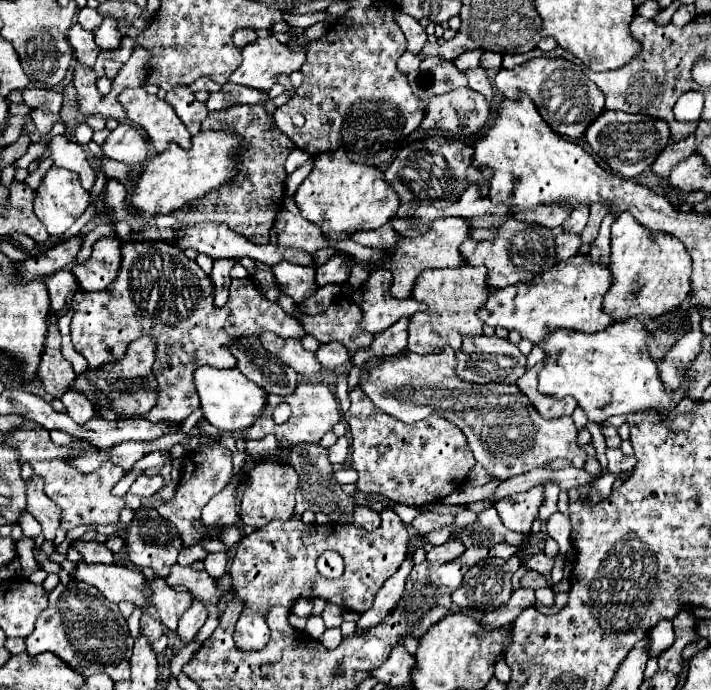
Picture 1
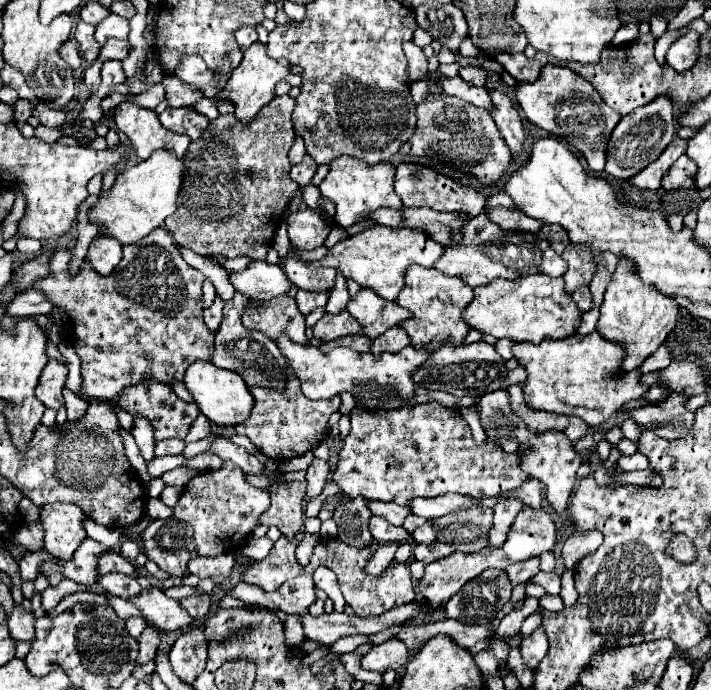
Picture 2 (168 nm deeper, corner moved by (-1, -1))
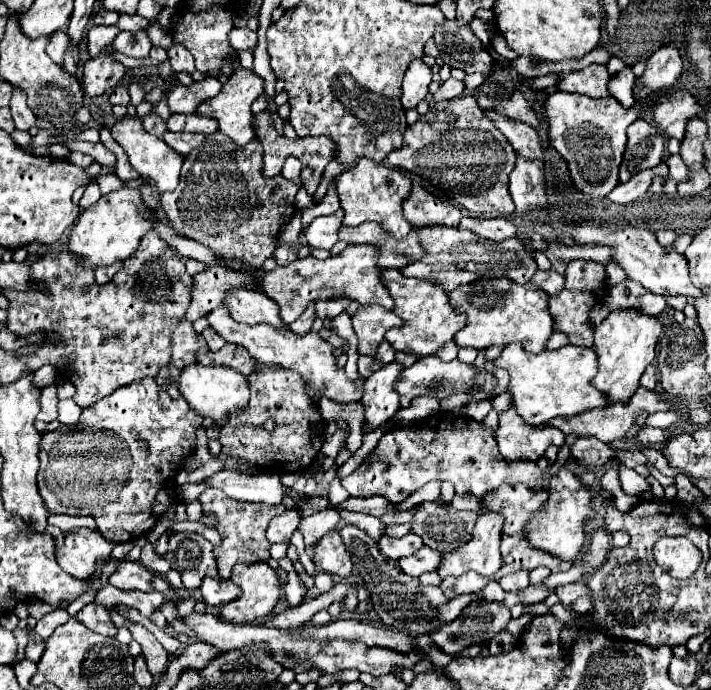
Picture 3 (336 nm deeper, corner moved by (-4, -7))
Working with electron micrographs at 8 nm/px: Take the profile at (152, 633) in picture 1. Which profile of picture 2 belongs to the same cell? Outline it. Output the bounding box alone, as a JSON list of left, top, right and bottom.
[137,628,159,666]

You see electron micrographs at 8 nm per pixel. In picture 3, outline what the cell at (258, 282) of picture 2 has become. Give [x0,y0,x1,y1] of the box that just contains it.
[186,266,260,322]

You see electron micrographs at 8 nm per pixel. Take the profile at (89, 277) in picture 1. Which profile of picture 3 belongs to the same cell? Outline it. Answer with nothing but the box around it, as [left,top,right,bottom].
[94,262,122,284]

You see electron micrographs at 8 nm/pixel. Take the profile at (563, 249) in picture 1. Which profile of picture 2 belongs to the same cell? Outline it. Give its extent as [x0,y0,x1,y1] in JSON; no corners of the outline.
[539,248,567,278]

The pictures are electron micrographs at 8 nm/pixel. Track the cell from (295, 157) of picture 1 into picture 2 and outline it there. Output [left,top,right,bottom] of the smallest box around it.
[291,154,317,186]

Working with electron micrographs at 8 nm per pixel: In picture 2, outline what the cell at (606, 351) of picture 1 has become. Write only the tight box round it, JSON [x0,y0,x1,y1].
[511,332,649,428]

